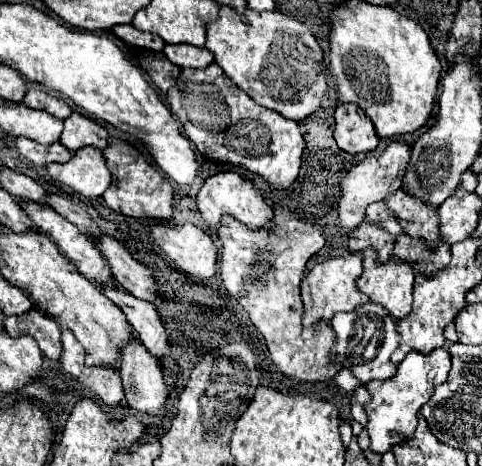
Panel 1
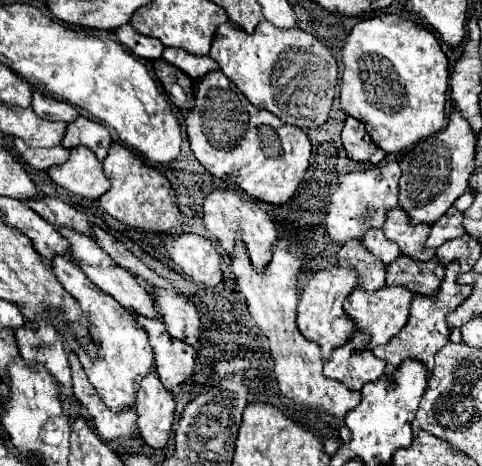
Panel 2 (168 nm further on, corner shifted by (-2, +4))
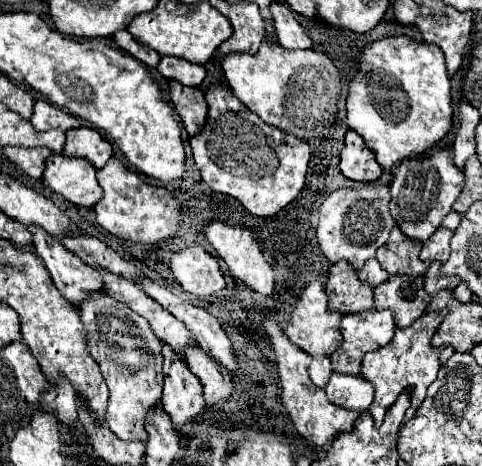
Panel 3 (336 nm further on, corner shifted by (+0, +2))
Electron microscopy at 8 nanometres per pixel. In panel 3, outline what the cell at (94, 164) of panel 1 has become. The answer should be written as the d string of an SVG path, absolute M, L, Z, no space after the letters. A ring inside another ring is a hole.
M50 154L42 176L44 184L68 202L92 208L102 198L102 188L96 180L96 168L82 158L68 158L64 154Z

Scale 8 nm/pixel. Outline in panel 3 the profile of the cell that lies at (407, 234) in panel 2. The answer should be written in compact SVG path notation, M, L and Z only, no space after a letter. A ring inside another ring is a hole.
M394 226L388 242L378 248L376 258L390 276L402 274L402 276L414 276L416 278L416 276L422 276L428 268L428 262L422 262L418 258L420 248L422 248L420 242L408 240L398 230L398 226Z

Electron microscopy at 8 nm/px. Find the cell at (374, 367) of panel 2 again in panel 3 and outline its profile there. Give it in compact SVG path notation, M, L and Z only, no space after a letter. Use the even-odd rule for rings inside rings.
M332 374L326 386L326 396L332 404L348 410L368 410L374 398L374 386L360 376Z

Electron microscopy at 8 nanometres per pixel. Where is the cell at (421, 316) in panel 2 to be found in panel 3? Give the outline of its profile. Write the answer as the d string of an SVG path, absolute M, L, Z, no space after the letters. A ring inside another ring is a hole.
M446 310L424 314L422 320L426 322L426 326L420 326L418 330L412 330L412 326L408 326L408 328L398 328L396 334L394 334L394 338L390 340L390 344L386 344L386 346L382 346L382 348L378 348L378 350L374 350L374 352L368 352L368 354L362 358L360 376L362 376L364 380L370 380L372 384L378 386L378 390L374 390L374 402L372 402L372 406L368 408L368 412L370 412L372 418L374 418L374 426L382 424L386 410L396 402L396 398L398 398L402 392L408 392L410 404L412 404L412 412L414 412L414 410L422 404L422 400L426 398L426 390L428 390L428 386L434 382L434 378L436 378L436 374L438 374L438 368L440 368L440 362L438 362L440 350L438 350L438 348L432 348L430 338L434 336L436 326L442 322L442 316L446 316ZM410 386L424 386L424 390L402 390L402 388L410 388Z

